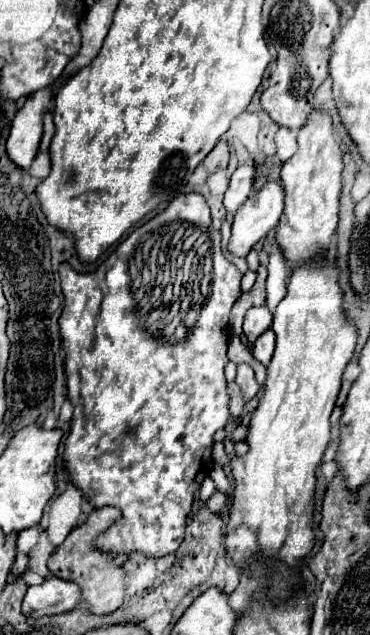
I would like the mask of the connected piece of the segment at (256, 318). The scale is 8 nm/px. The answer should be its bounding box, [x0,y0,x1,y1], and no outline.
[244,305,272,343]

